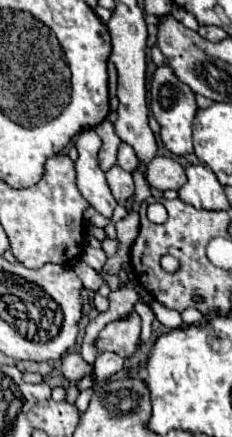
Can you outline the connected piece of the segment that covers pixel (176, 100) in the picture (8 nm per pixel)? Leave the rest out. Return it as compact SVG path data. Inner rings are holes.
M161 64L155 70L153 80L151 80L151 112L161 126L161 132L159 132L161 140L171 154L185 156L185 154L193 152L191 130L193 130L193 118L195 118L197 110L199 110L199 106L195 102L195 92L175 76L175 72L169 64Z

